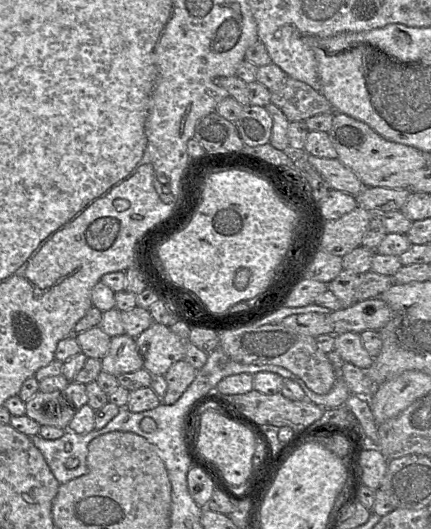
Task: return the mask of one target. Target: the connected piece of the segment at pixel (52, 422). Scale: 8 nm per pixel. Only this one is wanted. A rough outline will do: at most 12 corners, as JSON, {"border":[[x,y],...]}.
{"border":[[38,391],[25,415],[40,426],[68,430],[76,410],[63,392]]}

